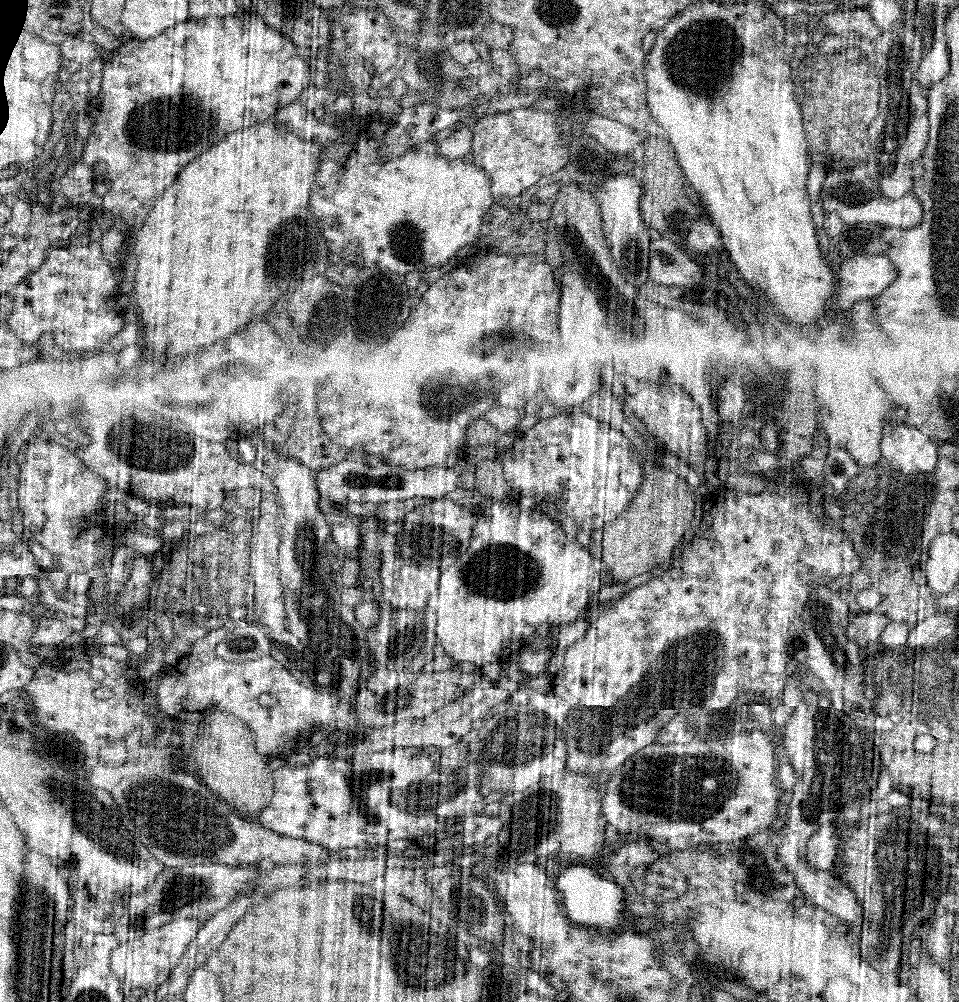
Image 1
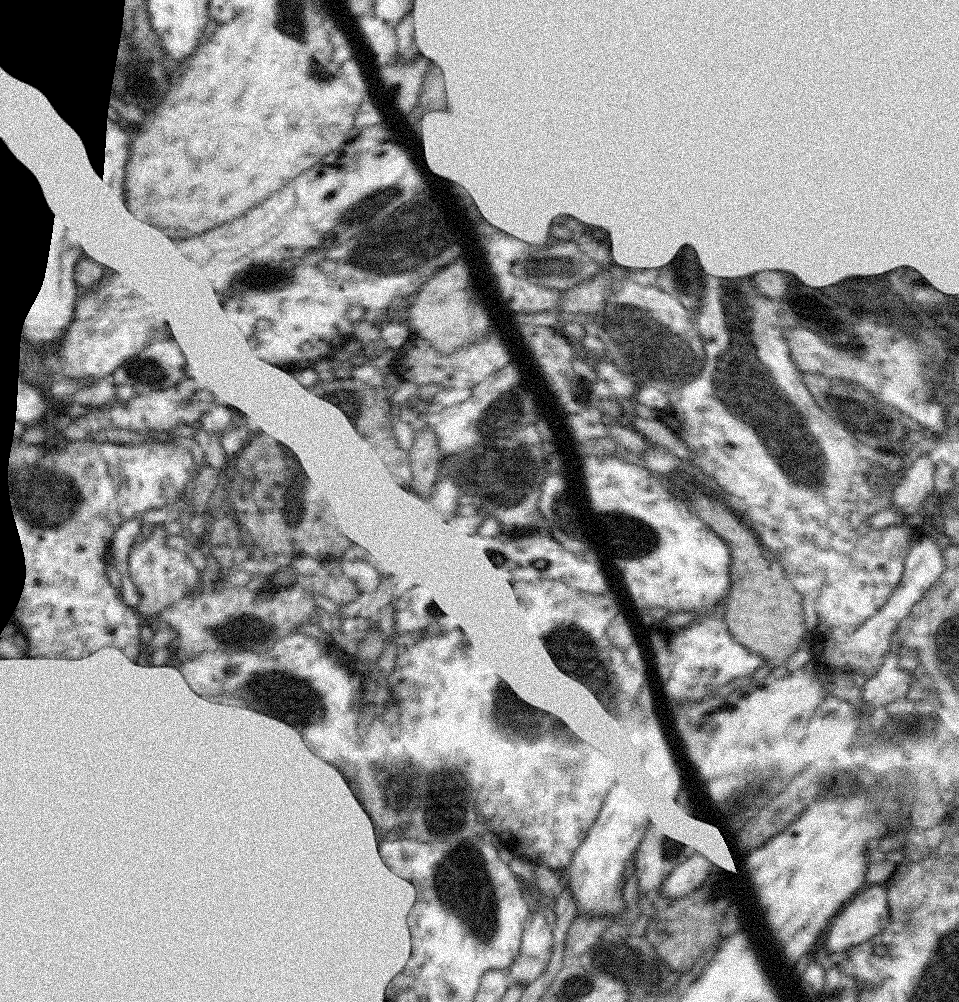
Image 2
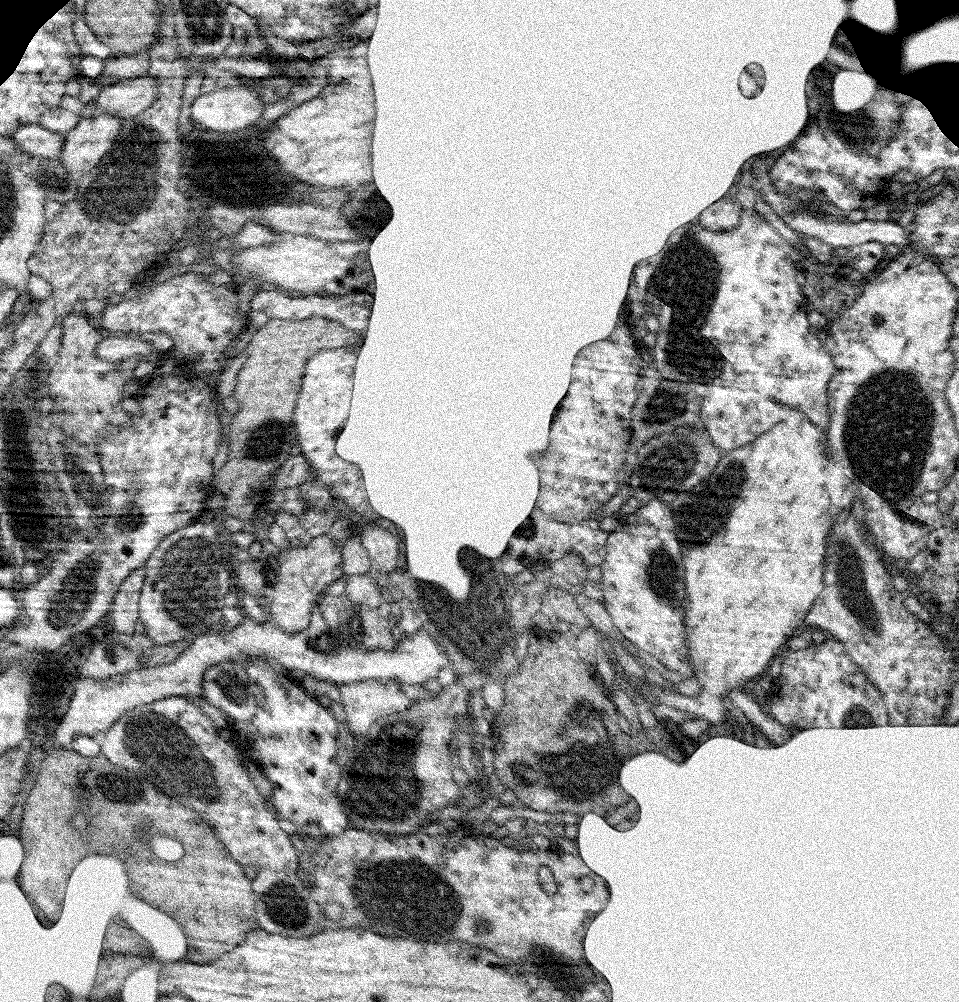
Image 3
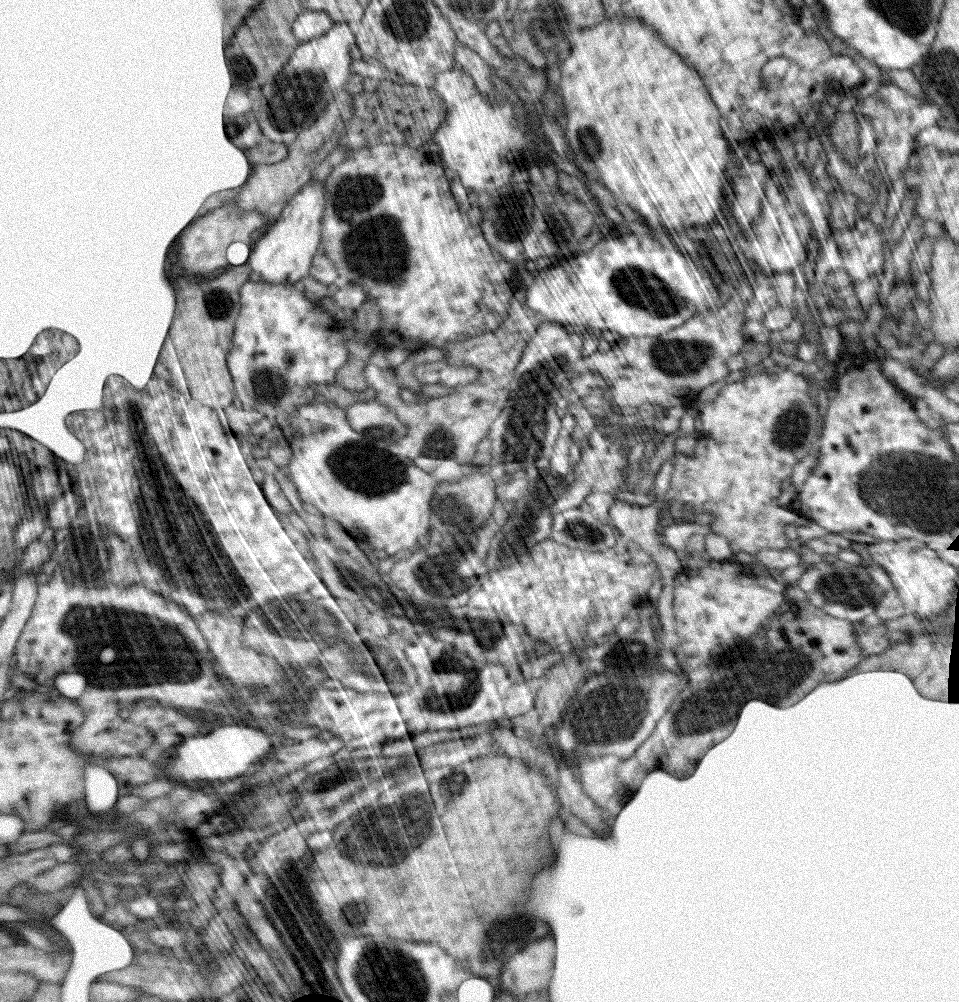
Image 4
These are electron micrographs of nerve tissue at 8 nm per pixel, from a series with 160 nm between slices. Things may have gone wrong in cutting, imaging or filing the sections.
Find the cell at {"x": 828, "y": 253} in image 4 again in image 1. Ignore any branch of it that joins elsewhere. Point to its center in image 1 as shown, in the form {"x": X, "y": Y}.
{"x": 7, "y": 350}

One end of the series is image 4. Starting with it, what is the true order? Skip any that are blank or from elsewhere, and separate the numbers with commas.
4, 1, 2, 3

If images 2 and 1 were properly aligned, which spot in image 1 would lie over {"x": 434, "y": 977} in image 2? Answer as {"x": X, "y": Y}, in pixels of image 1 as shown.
{"x": 396, "y": 128}

